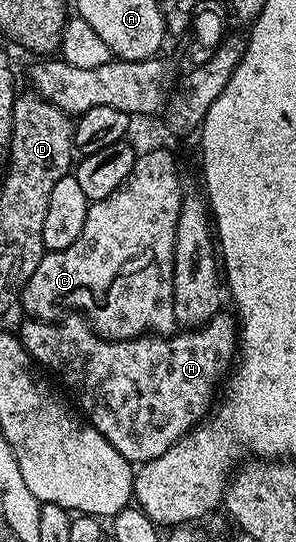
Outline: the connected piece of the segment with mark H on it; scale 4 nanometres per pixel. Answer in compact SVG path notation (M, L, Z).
M72 313L52 322L25 320L19 337L34 363L46 366L50 375L58 374L77 397L88 425L95 427L119 456L140 464L163 456L210 413L213 393L218 393L239 353L239 323L228 313L217 314L196 329L122 342L101 337L80 314Z

